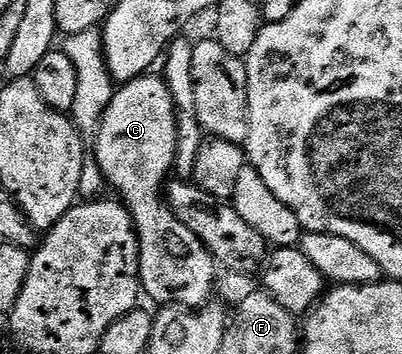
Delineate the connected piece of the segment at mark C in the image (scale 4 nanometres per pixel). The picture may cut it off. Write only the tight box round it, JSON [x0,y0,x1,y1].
[94,75,218,310]

